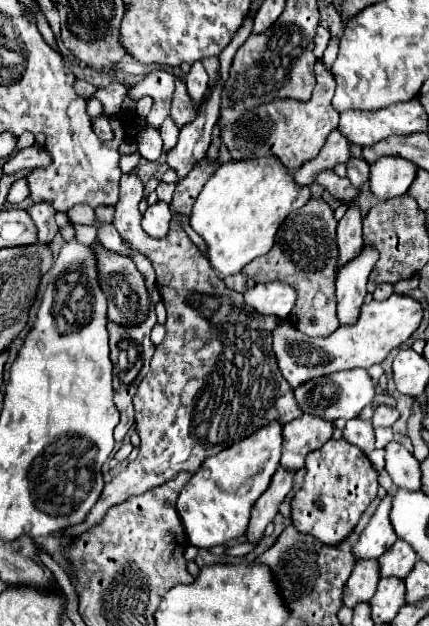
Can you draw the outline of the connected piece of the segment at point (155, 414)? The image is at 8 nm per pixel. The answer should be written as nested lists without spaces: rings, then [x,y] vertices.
[[[204,156],[200,162],[196,162],[196,166],[184,178],[176,182],[174,200],[170,204],[172,213],[170,232],[166,238],[162,239],[150,237],[141,228],[142,214],[138,205],[144,194],[140,178],[134,172],[122,174],[120,178],[120,202],[116,206],[114,226],[118,228],[122,240],[128,240],[130,246],[138,248],[154,262],[154,268],[158,274],[156,286],[162,294],[162,302],[166,304],[168,320],[166,320],[166,338],[162,344],[156,346],[156,352],[150,362],[150,372],[140,382],[138,392],[134,396],[136,430],[140,434],[140,454],[122,470],[122,474],[114,476],[104,486],[100,502],[88,512],[90,526],[98,524],[110,506],[120,504],[128,500],[130,496],[144,494],[156,486],[162,486],[182,470],[196,472],[204,458],[218,454],[220,450],[248,438],[262,426],[268,426],[270,422],[286,424],[302,416],[302,410],[298,408],[294,400],[292,386],[280,374],[276,366],[276,356],[272,352],[272,330],[278,318],[256,314],[256,310],[248,308],[240,292],[226,288],[220,274],[210,266],[210,260],[198,250],[198,246],[188,238],[186,230],[182,228],[180,218],[190,216],[196,196],[200,194],[202,186],[216,172],[218,166],[220,166],[218,160],[210,162]]]

